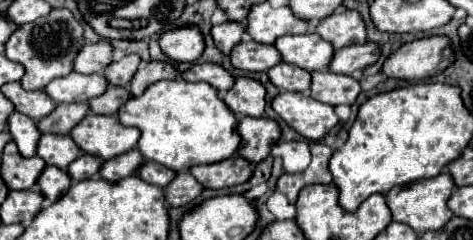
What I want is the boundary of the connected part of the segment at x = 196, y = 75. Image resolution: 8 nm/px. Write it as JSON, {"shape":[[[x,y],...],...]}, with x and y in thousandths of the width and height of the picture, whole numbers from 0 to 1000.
{"shape":[[[412,267],[395,300],[387,300],[387,333],[395,333],[395,342],[438,342],[450,367],[459,367],[459,383],[467,383],[467,392],[488,375],[488,358],[497,342],[488,300],[480,300],[463,267]]]}

